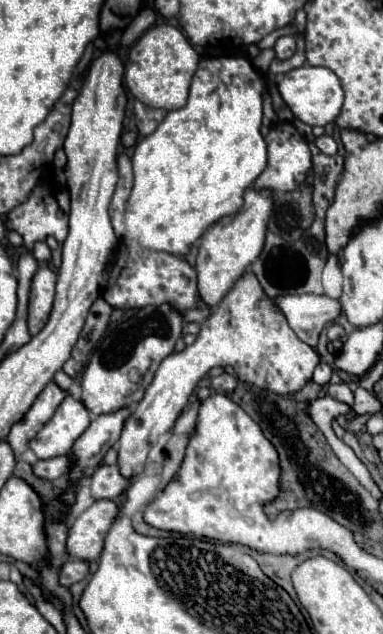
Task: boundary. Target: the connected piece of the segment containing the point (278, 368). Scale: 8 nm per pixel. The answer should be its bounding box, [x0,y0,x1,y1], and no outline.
[117,271,319,485]

